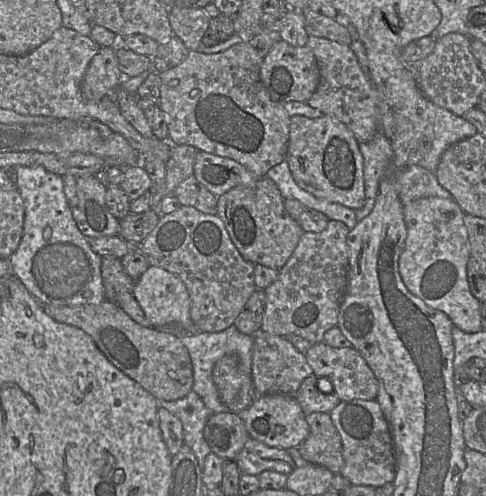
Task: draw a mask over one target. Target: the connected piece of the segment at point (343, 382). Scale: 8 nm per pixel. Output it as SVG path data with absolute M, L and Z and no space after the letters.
M324 342L315 343L307 351L306 360L317 377L328 378L333 392L340 401L375 400L379 383L364 358L352 346L348 348L331 347Z

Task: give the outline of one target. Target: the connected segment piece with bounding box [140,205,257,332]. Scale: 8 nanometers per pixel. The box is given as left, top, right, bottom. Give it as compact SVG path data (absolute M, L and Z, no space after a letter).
M191 206L161 215L155 229L140 244L140 251L151 266L161 267L177 275L185 283L191 298L190 315L198 332L221 332L234 322L248 299L257 289L254 281L255 264L246 260L232 242L218 215L205 214Z

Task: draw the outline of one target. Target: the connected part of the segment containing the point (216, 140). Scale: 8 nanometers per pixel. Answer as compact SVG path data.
M242 41L219 53L189 51L179 65L159 73L158 106L167 117L168 142L189 145L204 152L230 158L259 177L266 176L274 166L286 160L291 117L284 103L273 101L260 78L264 57L249 42Z

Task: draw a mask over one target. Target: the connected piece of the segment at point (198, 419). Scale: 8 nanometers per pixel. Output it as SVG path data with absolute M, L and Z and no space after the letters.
M194 390L181 399L175 401L158 400L158 403L159 406L166 408L182 422L184 443L193 450L198 464L203 470L204 459L212 452L204 438L204 428L213 411L205 405Z

